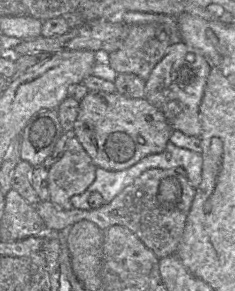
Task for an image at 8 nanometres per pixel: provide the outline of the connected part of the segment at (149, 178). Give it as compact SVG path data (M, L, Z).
M152 168L144 171L112 201L98 208L66 210L49 200L39 201L35 208L43 219L47 231L66 232L71 225L81 220L95 223L102 231L113 225L125 226L161 259L176 253L195 192L196 189L188 179L175 169Z

